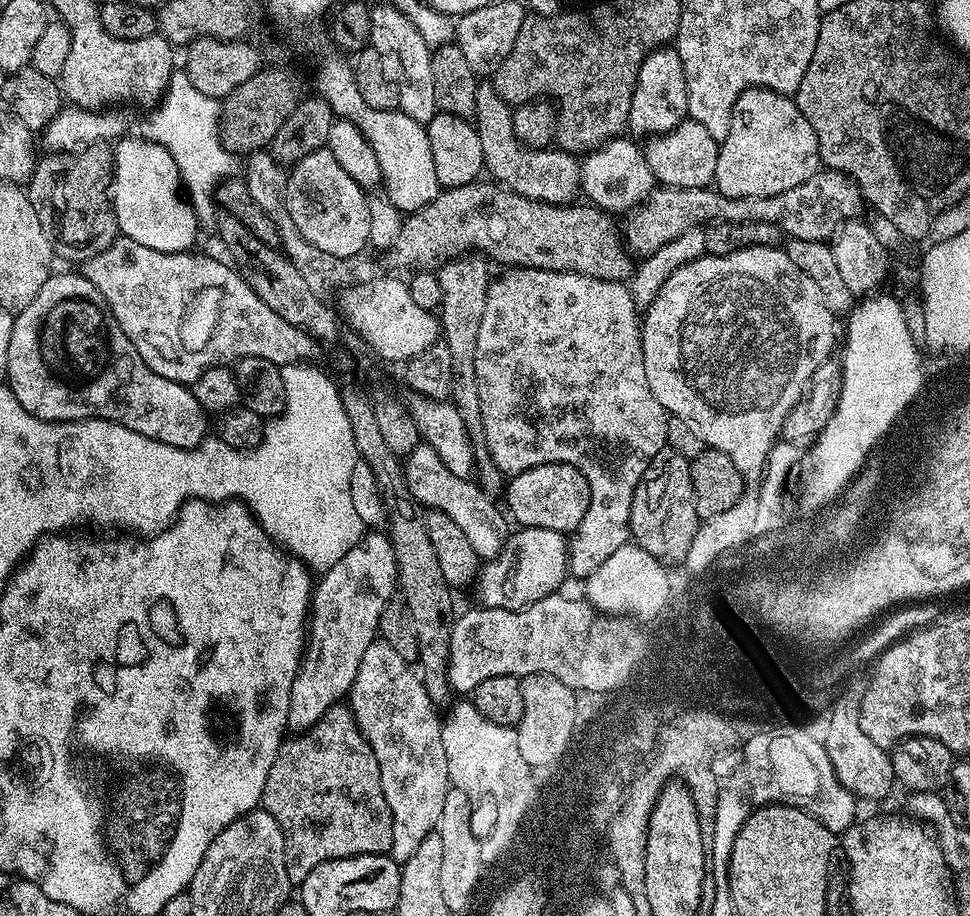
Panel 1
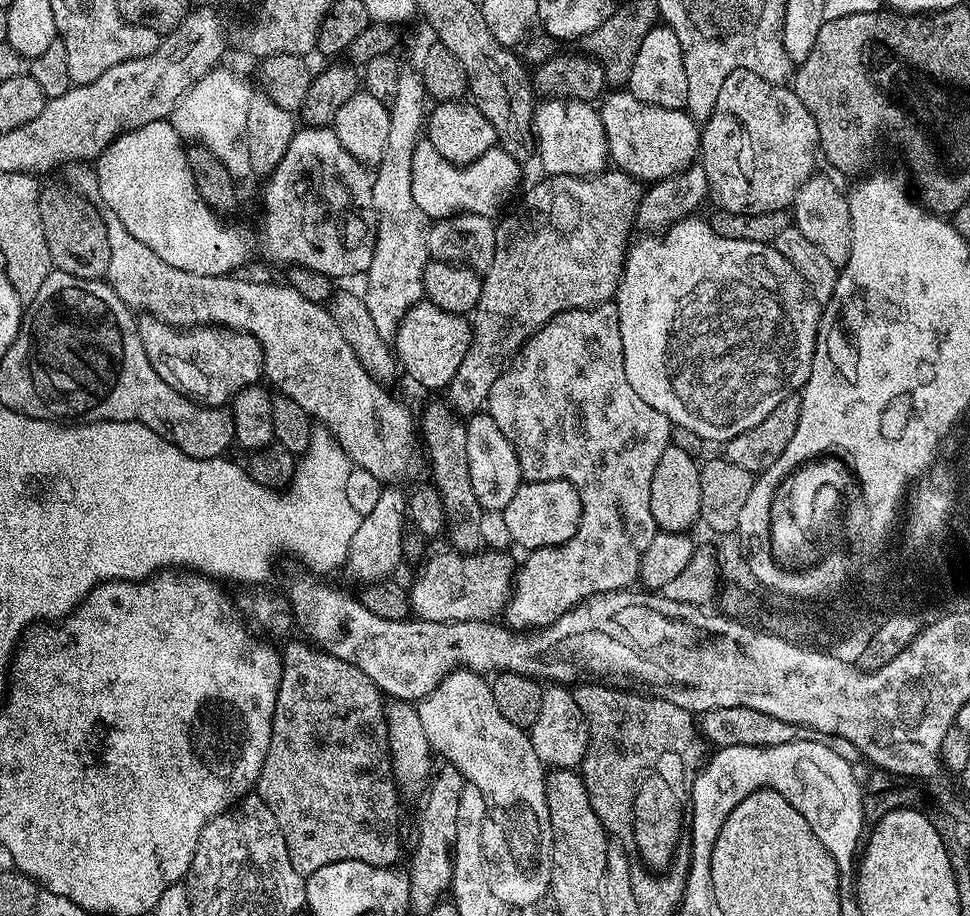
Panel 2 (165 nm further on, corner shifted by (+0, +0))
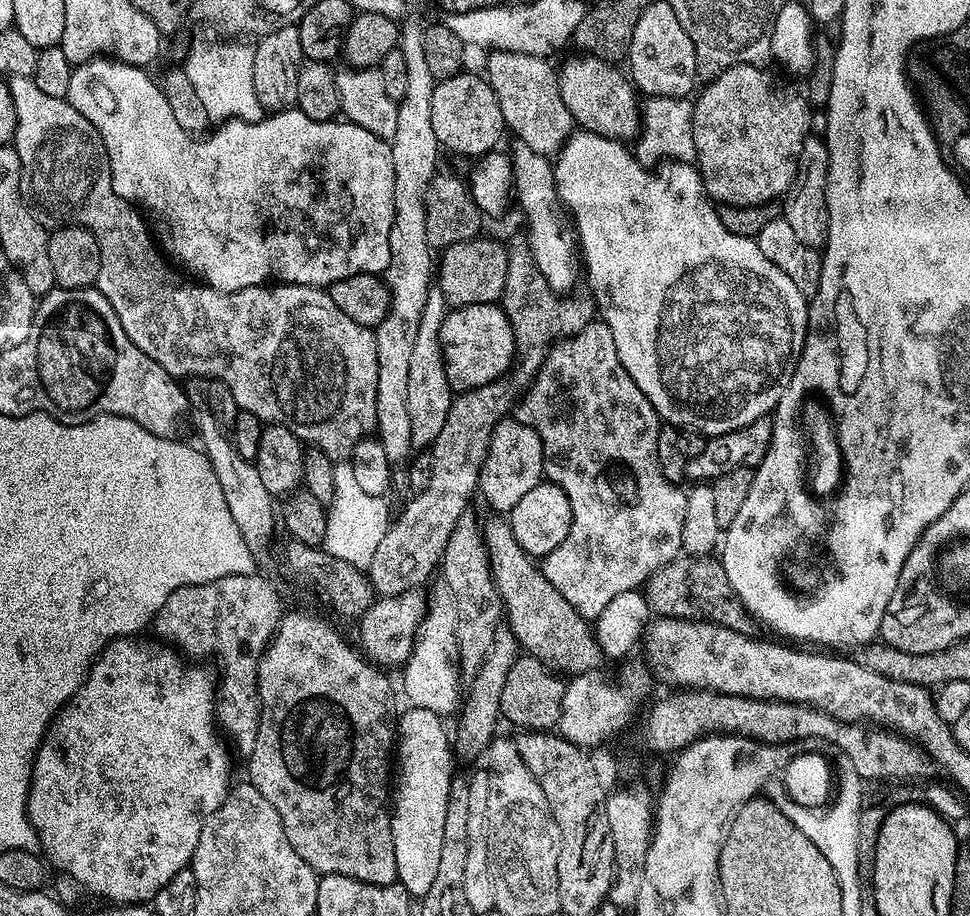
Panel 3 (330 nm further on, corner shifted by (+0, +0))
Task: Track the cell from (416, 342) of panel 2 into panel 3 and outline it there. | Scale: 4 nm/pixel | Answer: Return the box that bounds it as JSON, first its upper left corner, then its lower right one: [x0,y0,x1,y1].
[440,303,516,394]

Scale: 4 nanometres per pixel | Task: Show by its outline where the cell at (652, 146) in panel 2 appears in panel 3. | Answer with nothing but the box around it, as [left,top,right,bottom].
[558,55,640,142]

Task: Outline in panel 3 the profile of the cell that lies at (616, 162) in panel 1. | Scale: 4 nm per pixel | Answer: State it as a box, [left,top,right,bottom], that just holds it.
[486,51,574,158]

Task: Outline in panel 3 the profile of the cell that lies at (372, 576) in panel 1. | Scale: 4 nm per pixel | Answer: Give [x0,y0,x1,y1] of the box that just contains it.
[406,290,454,450]

